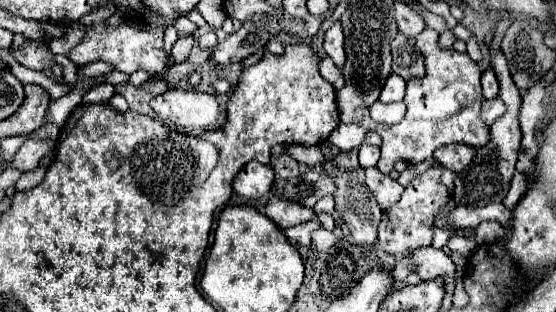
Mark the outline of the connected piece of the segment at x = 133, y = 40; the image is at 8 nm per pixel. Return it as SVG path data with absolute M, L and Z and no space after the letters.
M98 24L94 28L88 30L88 34L84 36L84 40L72 50L70 60L80 66L80 64L88 64L94 60L102 60L102 62L114 62L114 68L126 74L132 74L136 70L148 70L152 74L152 78L164 78L166 74L166 54L162 50L162 34L164 30L156 28L156 26L148 26L146 30L136 30L136 28L124 28L124 24L120 28L108 28L106 24Z

